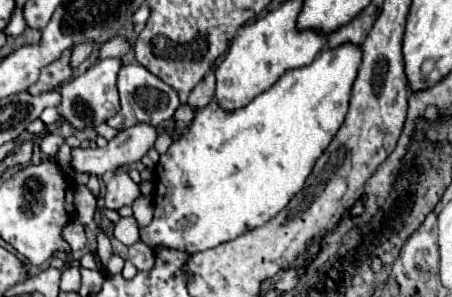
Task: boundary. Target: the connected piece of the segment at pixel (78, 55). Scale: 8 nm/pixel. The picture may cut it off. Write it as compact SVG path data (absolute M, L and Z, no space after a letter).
M81 43L81 45L77 45L73 49L73 53L71 53L71 61L69 61L71 69L77 69L91 55L91 51L93 51L93 43Z

